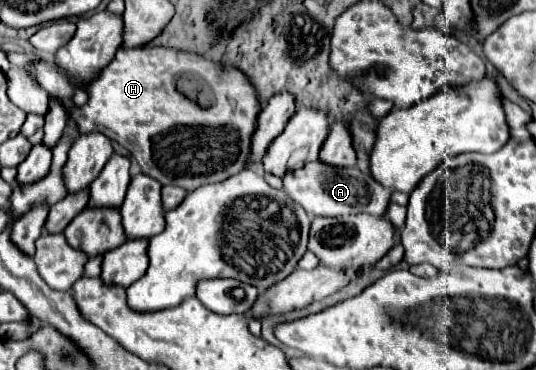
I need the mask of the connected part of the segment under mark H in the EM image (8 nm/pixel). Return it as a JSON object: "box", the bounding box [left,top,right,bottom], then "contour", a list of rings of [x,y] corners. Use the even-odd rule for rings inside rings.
{"box":[33,47,261,191],"contour":[[[137,47],[137,49],[119,49],[117,55],[115,55],[115,59],[113,59],[113,61],[111,61],[103,71],[101,71],[101,75],[99,75],[99,77],[97,77],[97,79],[87,87],[89,101],[87,101],[83,107],[79,107],[77,111],[73,109],[73,103],[71,103],[71,99],[69,99],[71,93],[73,93],[73,87],[69,85],[67,77],[61,75],[59,69],[49,67],[47,61],[43,59],[41,63],[37,61],[37,63],[33,65],[33,75],[35,75],[37,83],[39,83],[39,85],[49,93],[49,95],[53,95],[55,99],[59,99],[59,101],[67,107],[69,117],[73,117],[73,119],[77,121],[81,133],[101,131],[101,133],[105,133],[109,139],[115,139],[119,145],[123,145],[125,149],[131,151],[131,155],[137,159],[137,163],[139,163],[139,167],[141,167],[141,171],[143,171],[145,175],[151,175],[153,179],[161,181],[163,185],[179,185],[179,187],[185,187],[187,191],[193,191],[193,189],[197,189],[197,187],[201,187],[201,185],[207,185],[207,183],[225,181],[225,179],[229,179],[231,175],[237,175],[239,171],[243,171],[243,169],[249,165],[251,135],[253,135],[253,131],[255,131],[255,127],[257,127],[257,115],[259,115],[259,111],[261,111],[261,103],[259,103],[259,99],[257,99],[257,87],[253,87],[253,85],[249,83],[249,77],[247,77],[241,69],[237,69],[237,67],[233,67],[233,65],[215,65],[213,61],[205,59],[205,57],[199,55],[199,53],[193,53],[193,51],[181,51],[181,49],[173,49],[173,47]],[[181,71],[203,71],[203,77],[205,77],[207,85],[211,87],[211,105],[209,105],[209,107],[201,107],[197,101],[187,99],[185,95],[181,95],[181,93],[175,89],[175,87],[177,87],[177,79],[181,77]]]}

